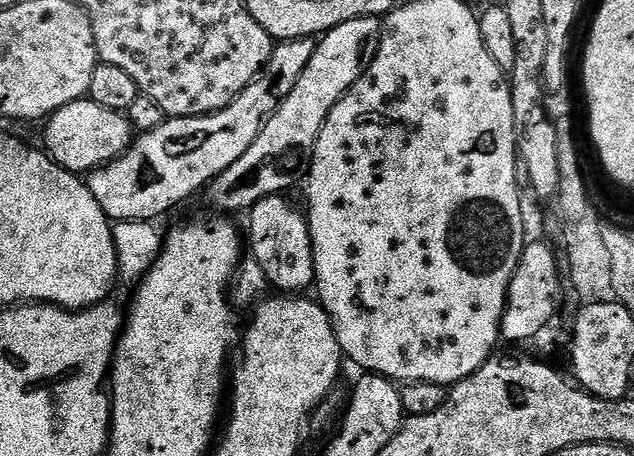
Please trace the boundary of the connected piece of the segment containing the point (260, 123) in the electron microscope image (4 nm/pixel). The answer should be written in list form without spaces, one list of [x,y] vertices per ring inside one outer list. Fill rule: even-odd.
[[[310,38],[278,43],[259,77],[251,81],[233,104],[215,114],[167,118],[149,133],[139,134],[119,158],[90,171],[86,183],[97,204],[115,222],[149,222],[159,220],[166,210],[193,197],[203,185],[204,189],[249,152],[249,144],[257,140],[267,119],[285,96],[293,92],[293,84],[305,72],[305,64],[309,64],[314,51],[315,42]]]

